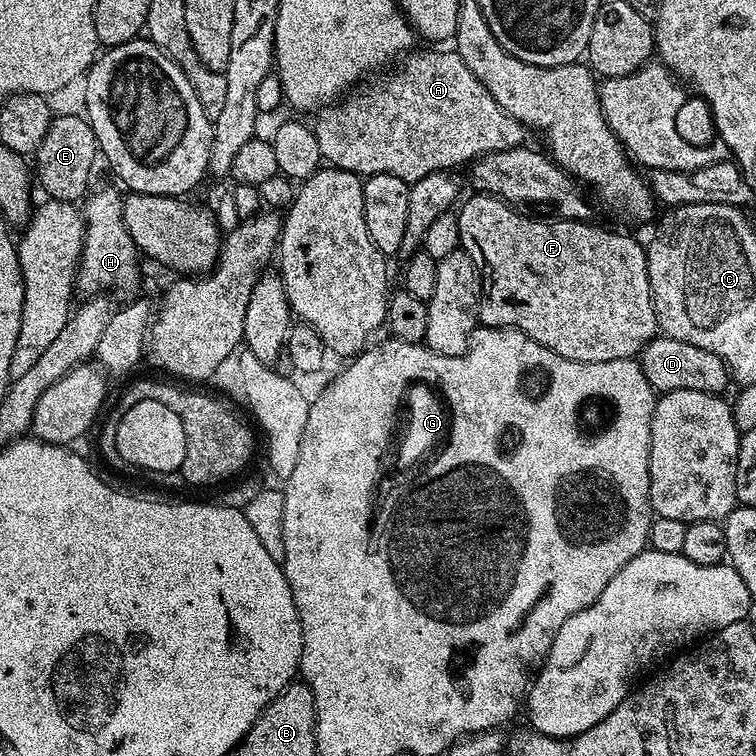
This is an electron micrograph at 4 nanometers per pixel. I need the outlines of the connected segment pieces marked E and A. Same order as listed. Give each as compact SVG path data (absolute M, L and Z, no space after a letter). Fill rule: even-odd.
M57 115L46 130L42 142L36 147L35 160L34 172L40 175L40 184L45 192L43 195L47 199L61 200L67 204L83 201L89 191L88 179L92 176L92 167L98 161L96 135L87 119L83 115Z
M409 51L399 61L400 69L389 78L388 85L376 84L361 92L353 91L339 102L320 109L315 117L314 131L320 155L331 167L355 172L364 178L374 174L394 174L394 178L402 178L402 182L411 186L431 172L454 170L452 168L458 164L467 165L475 158L518 148L525 143L525 125L498 106L490 90L482 86L477 76L470 74L470 66L462 62L457 52L416 51Z

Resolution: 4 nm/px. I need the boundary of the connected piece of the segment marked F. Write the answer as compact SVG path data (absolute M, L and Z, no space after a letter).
M472 194L472 197L459 205L456 217L458 218L458 234L460 247L470 258L474 258L476 267L480 269L482 281L482 295L480 297L479 323L485 328L516 328L525 332L534 342L554 350L562 358L570 358L578 362L610 362L611 360L630 360L639 357L645 346L657 335L658 325L656 311L652 301L652 291L648 281L648 254L643 243L639 244L632 236L623 236L620 232L611 232L608 228L599 228L593 222L582 220L535 220L532 216L523 216L523 211L517 210L504 200L497 200L487 194Z

